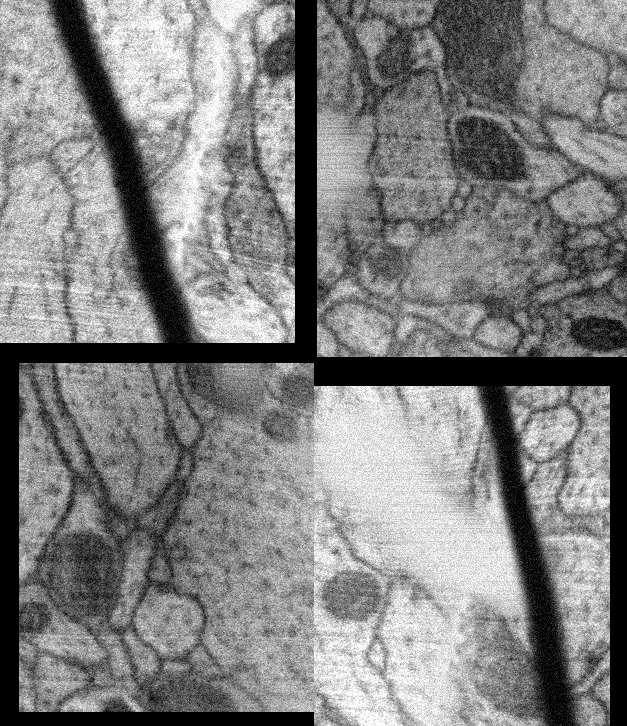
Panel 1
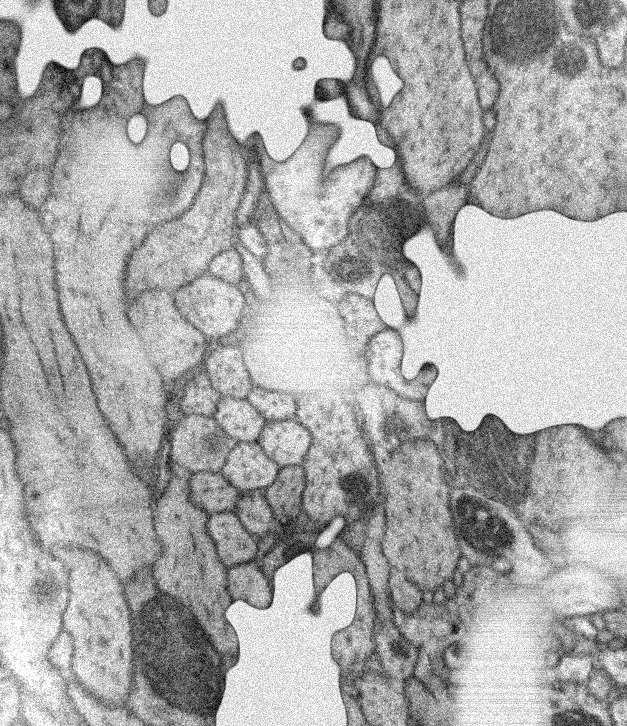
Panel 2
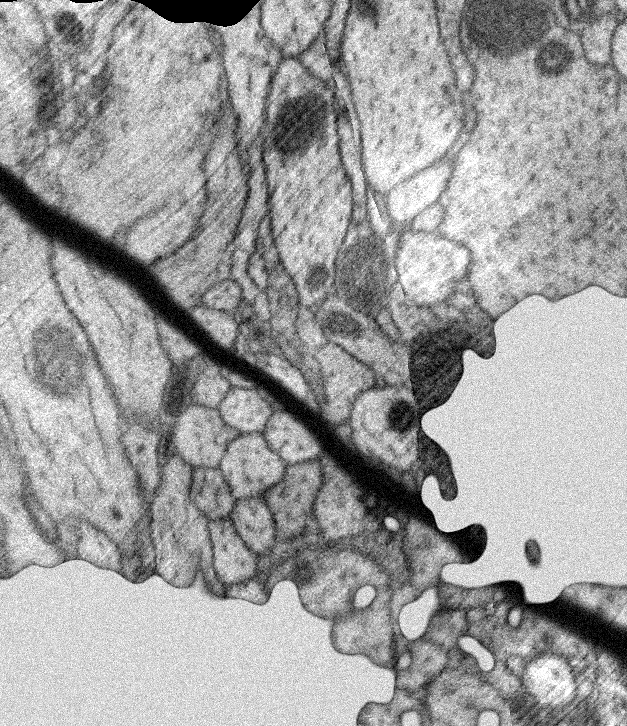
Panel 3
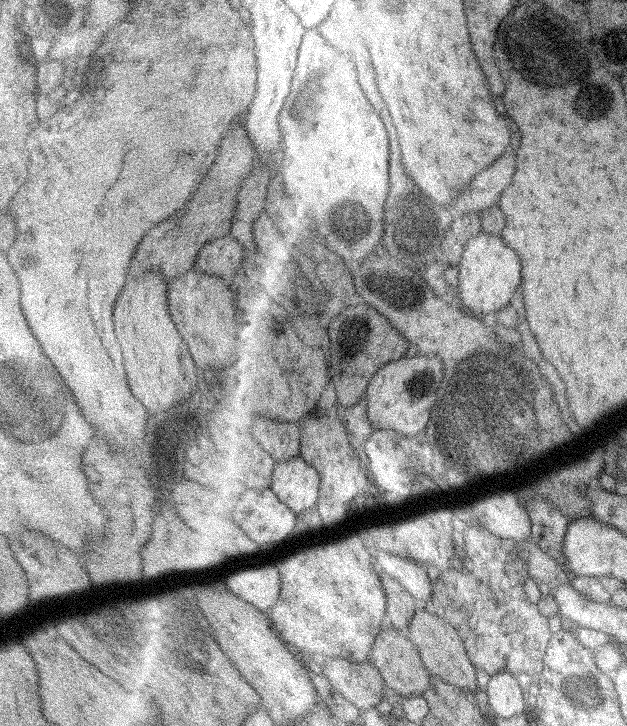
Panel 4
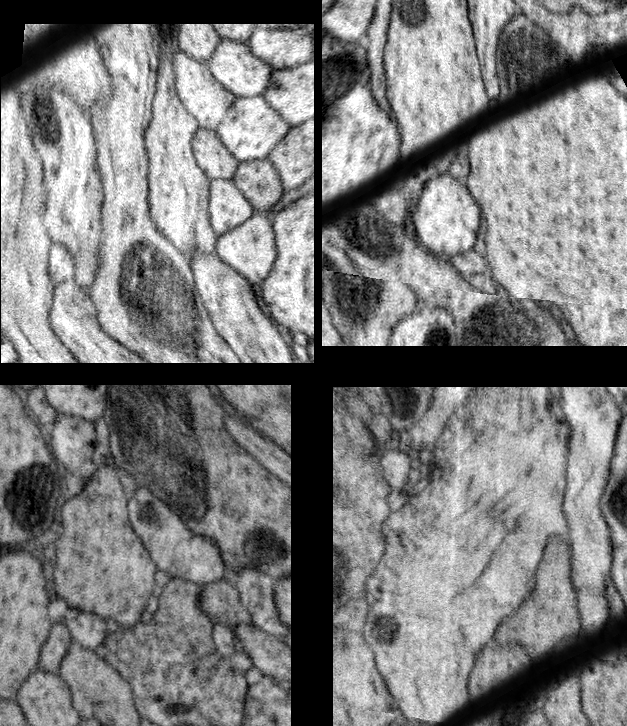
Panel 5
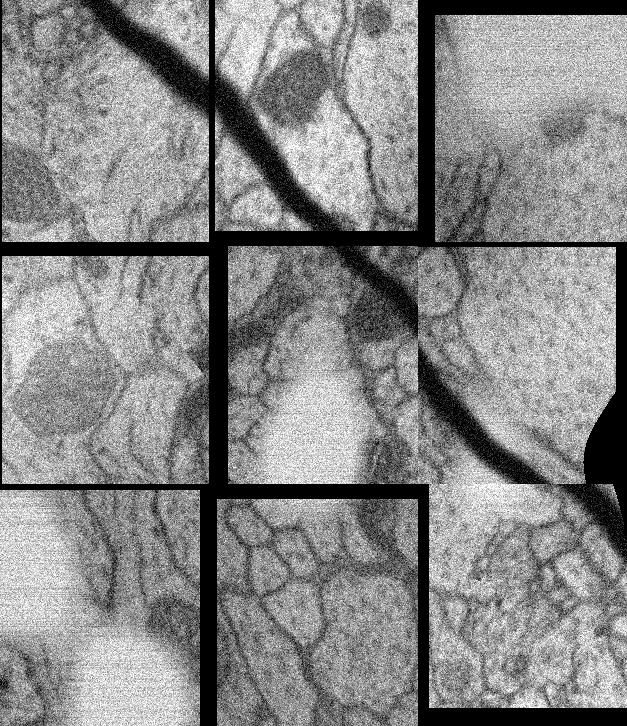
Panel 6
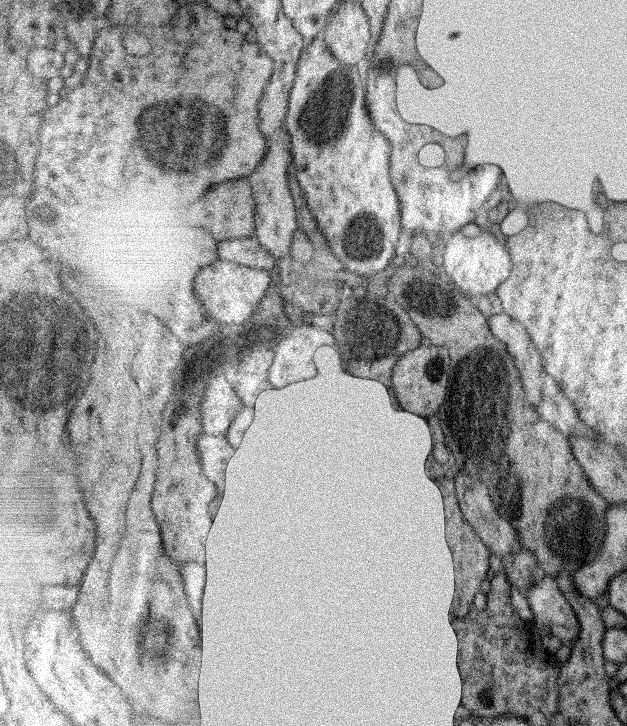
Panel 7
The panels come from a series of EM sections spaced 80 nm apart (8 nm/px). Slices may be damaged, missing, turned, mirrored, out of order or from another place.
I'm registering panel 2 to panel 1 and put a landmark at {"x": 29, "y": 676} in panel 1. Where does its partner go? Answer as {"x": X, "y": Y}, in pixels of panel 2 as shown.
{"x": 340, "y": 314}

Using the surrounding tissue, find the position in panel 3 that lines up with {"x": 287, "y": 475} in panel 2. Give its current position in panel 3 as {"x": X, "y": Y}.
{"x": 292, "y": 470}

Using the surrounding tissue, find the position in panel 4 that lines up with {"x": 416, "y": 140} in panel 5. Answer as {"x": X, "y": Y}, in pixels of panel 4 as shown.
{"x": 407, "y": 133}

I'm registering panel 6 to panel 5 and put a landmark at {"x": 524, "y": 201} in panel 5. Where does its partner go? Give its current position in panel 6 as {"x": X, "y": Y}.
{"x": 499, "y": 262}

